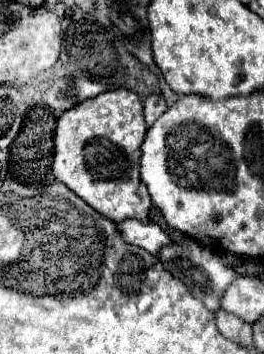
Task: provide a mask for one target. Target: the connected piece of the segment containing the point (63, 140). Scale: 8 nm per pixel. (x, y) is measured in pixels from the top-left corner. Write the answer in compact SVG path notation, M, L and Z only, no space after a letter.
M115 88L113 92L103 92L79 102L57 118L51 172L59 182L109 220L147 220L151 198L139 174L139 154L145 132L143 102L131 90Z

